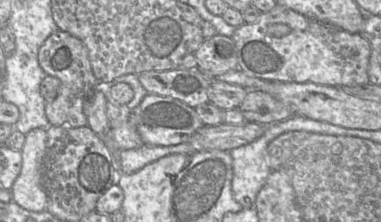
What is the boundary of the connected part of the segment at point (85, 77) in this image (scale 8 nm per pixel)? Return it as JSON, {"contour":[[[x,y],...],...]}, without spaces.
{"contour":[[[58,30],[51,34],[38,52],[38,62],[43,71],[61,81],[56,98],[46,102],[45,114],[51,126],[84,127],[87,117],[84,112],[85,102],[99,87],[88,56],[87,47],[77,37]]]}

